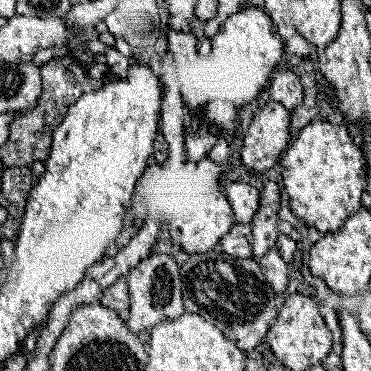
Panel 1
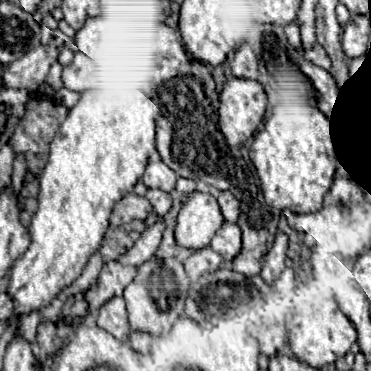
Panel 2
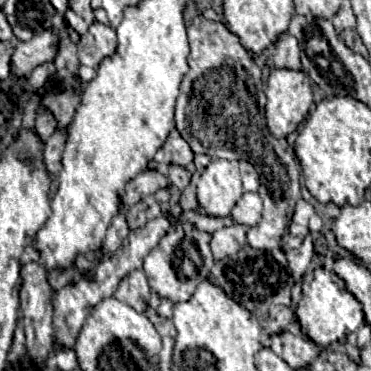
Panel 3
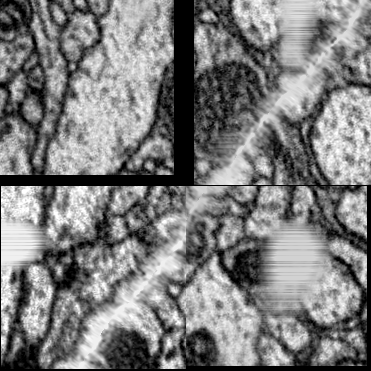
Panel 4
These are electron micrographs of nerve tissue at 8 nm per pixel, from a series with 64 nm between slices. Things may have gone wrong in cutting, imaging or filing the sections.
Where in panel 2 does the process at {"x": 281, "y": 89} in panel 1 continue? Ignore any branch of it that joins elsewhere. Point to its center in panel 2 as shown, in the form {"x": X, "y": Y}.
{"x": 245, "y": 64}

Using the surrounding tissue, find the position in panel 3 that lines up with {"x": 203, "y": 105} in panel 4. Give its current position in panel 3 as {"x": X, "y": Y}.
{"x": 199, "y": 99}

